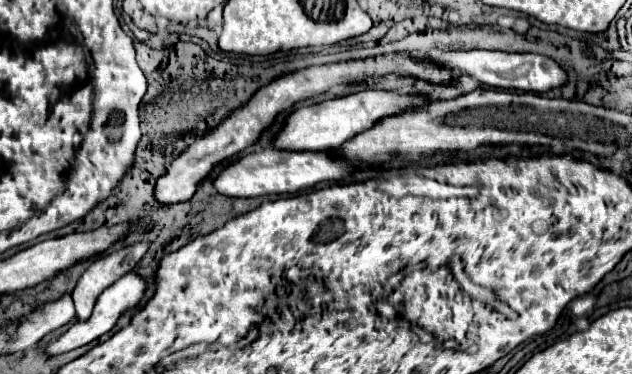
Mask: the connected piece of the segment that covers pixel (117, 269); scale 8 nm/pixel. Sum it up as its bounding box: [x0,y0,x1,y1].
[72,242,148,322]

